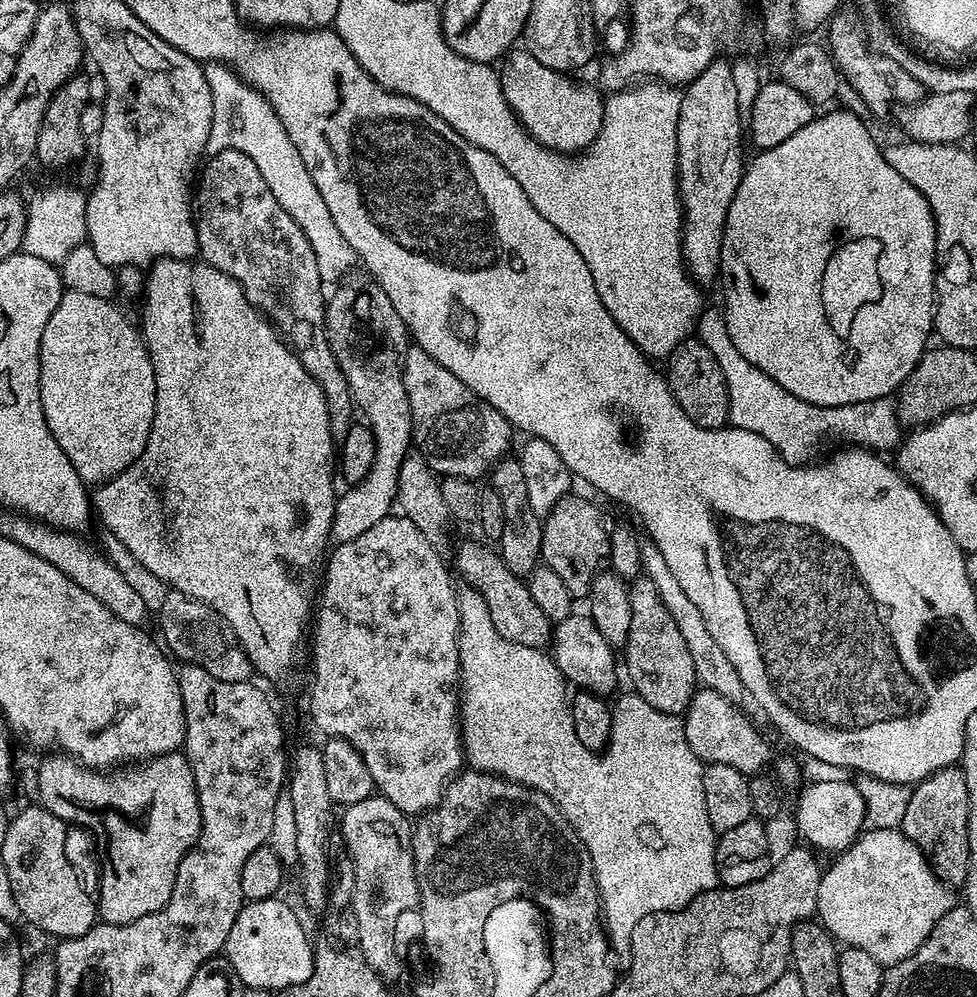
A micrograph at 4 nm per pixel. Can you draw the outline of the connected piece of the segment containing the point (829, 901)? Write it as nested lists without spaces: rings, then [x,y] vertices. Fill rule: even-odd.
[[[874,828],[865,831],[851,846],[835,857],[832,865],[823,869],[818,886],[816,916],[827,932],[841,945],[866,950],[885,966],[910,958],[934,930],[938,918],[954,907],[953,889],[936,875],[928,858],[899,828]]]

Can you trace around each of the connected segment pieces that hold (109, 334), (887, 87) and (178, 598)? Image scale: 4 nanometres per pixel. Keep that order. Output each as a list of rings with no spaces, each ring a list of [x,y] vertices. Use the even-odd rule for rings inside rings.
[[[65,291],[42,332],[39,394],[47,428],[86,484],[107,483],[133,464],[145,448],[156,405],[153,363],[137,327],[135,330],[107,297]]]
[[[840,24],[832,32],[830,51],[841,77],[855,88],[856,93],[862,98],[865,109],[869,113],[872,111],[876,116],[884,116],[891,104],[919,104],[926,95],[926,89],[920,85],[918,78],[906,74],[906,70],[902,70],[902,66],[898,66],[898,62],[894,62],[889,56],[879,55],[872,50],[867,52],[868,46],[863,38],[858,29],[851,28],[848,24]]]
[[[172,590],[159,610],[158,619],[160,632],[164,635],[163,643],[177,661],[180,659],[180,662],[202,666],[206,674],[214,674],[214,678],[222,678],[222,682],[251,681],[254,669],[250,658],[244,652],[240,639],[232,633],[232,627],[213,608],[200,600]]]

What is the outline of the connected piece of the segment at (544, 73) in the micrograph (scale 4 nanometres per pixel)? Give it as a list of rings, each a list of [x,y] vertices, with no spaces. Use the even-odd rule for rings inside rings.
[[[513,50],[499,69],[500,85],[506,102],[520,124],[540,144],[557,151],[576,152],[594,142],[604,124],[605,101],[588,84],[579,84],[571,75],[548,69],[528,51]]]

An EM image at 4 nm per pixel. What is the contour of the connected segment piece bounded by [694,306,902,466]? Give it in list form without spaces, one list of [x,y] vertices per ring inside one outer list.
[[[708,306],[701,311],[694,325],[694,336],[703,342],[710,354],[714,354],[714,358],[718,358],[718,366],[722,366],[722,378],[726,378],[728,391],[727,423],[733,428],[750,430],[750,434],[758,434],[758,438],[766,438],[766,442],[774,446],[780,459],[786,463],[807,465],[813,459],[811,456],[815,454],[816,447],[827,436],[845,436],[853,445],[869,450],[895,449],[901,443],[901,429],[894,415],[892,396],[846,406],[814,406],[810,402],[802,402],[802,398],[794,398],[794,394],[790,394],[790,390],[782,390],[770,374],[758,370],[754,362],[746,362],[746,358],[738,354],[734,342],[730,342],[730,330],[726,330],[726,318],[719,307]]]

